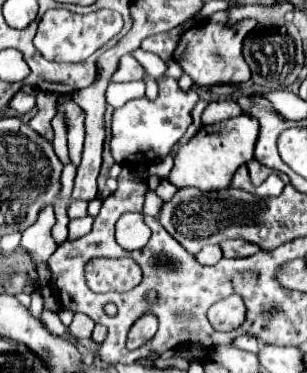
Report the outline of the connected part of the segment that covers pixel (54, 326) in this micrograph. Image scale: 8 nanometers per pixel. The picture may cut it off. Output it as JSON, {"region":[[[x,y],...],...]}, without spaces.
{"region":[[[43,308],[40,319],[54,335],[65,336],[69,333],[69,329],[61,322],[58,311],[49,311],[49,309]]]}

